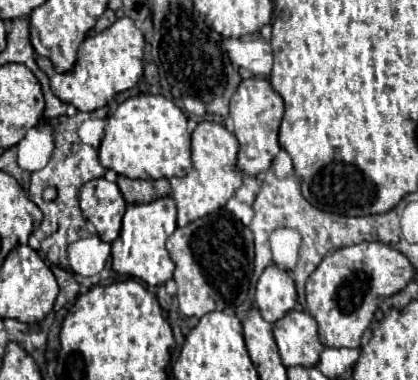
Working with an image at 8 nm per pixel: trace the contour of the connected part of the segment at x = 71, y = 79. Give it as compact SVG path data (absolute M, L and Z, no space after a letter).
M122 17L112 27L98 35L90 35L78 49L76 67L70 73L56 73L52 63L40 55L34 57L38 67L50 77L54 95L64 103L74 105L78 111L96 111L104 107L116 93L132 89L144 73L144 35L132 19Z

